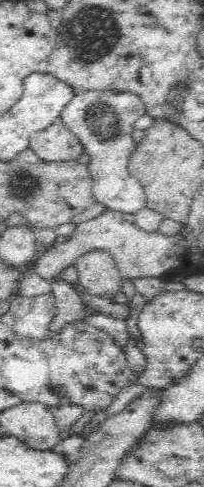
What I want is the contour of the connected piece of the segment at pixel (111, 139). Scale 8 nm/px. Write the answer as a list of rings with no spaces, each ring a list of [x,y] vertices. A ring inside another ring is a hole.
[[[82,90],[63,108],[61,123],[67,126],[83,144],[84,152],[90,156],[88,163],[93,178],[92,192],[97,201],[111,210],[135,213],[146,206],[146,195],[139,180],[132,177],[127,169],[129,157],[138,144],[133,138],[133,123],[145,115],[145,104],[131,92],[116,90]]]

